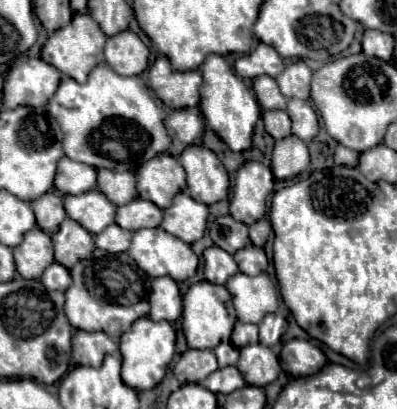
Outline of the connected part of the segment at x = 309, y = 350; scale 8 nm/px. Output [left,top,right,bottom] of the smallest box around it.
[281,338,327,376]

